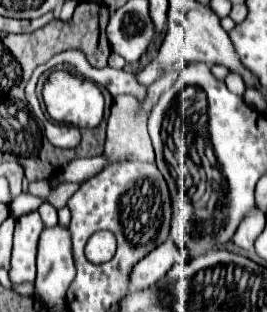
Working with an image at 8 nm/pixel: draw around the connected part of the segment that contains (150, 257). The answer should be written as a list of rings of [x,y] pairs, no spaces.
[[[172,239],[164,241],[162,245],[158,245],[156,249],[152,249],[146,257],[142,257],[130,273],[130,287],[136,289],[144,289],[148,285],[154,285],[156,281],[160,281],[160,277],[172,267],[176,265],[176,257],[180,257],[180,261],[186,259],[186,253],[182,253],[180,249],[176,249],[176,243]]]

